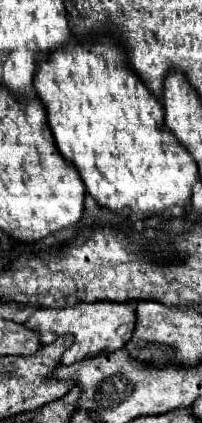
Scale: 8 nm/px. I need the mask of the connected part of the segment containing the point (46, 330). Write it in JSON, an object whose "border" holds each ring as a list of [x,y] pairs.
{"border":[[[96,301],[96,303],[80,303],[76,307],[64,307],[64,309],[38,309],[30,315],[30,319],[24,323],[26,329],[36,331],[40,335],[40,343],[52,343],[60,335],[72,335],[74,345],[68,347],[62,355],[62,365],[72,365],[76,361],[82,361],[86,357],[98,355],[102,351],[118,351],[124,347],[124,343],[130,339],[130,333],[134,331],[134,309],[124,303],[110,303],[110,301]]]}

